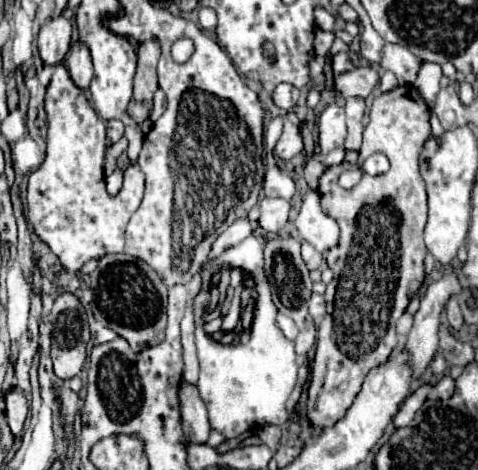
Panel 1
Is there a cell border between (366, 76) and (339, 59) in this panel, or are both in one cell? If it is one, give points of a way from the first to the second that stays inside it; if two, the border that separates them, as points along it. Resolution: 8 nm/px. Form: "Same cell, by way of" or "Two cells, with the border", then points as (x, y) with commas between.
Two cells, with the border (335, 76), (342, 75), (342, 73), (352, 71), (352, 69), (355, 69), (355, 66), (357, 64)

